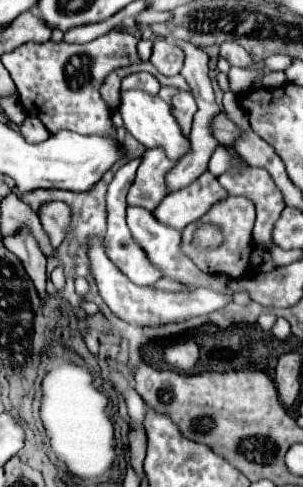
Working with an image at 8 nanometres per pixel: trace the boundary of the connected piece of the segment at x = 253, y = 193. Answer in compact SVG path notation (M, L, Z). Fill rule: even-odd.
M233 166L229 172L219 176L221 186L231 196L245 196L255 202L257 206L257 220L253 228L253 240L255 242L271 242L271 232L281 216L285 202L275 186L273 178L263 168L253 166Z

